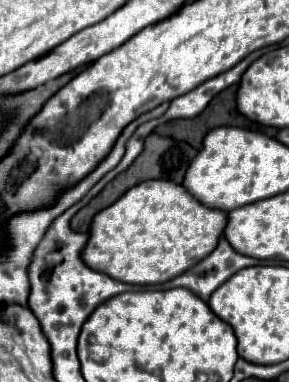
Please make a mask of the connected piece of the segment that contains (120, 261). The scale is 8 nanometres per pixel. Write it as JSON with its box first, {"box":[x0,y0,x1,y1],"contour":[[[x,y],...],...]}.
{"box":[82,179,228,285],"contour":[[[152,179],[126,191],[114,205],[92,219],[90,241],[82,259],[122,283],[156,285],[166,283],[214,251],[224,229],[228,213],[202,205],[186,187]]]}

